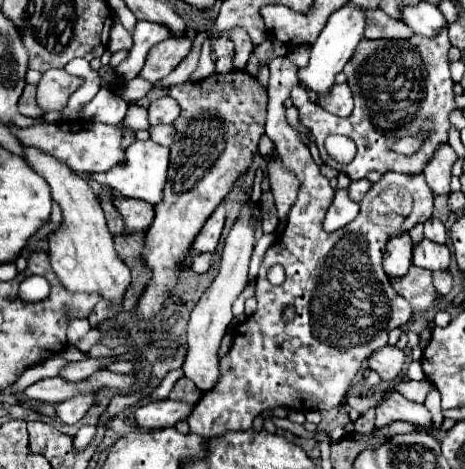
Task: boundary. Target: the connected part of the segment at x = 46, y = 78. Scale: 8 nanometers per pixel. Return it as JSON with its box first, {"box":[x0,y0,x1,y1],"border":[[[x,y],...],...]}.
{"box":[37,69,81,111],"border":[[[49,69],[37,85],[37,105],[43,111],[61,111],[65,109],[71,93],[81,85],[81,77],[69,75],[65,69]]]}

